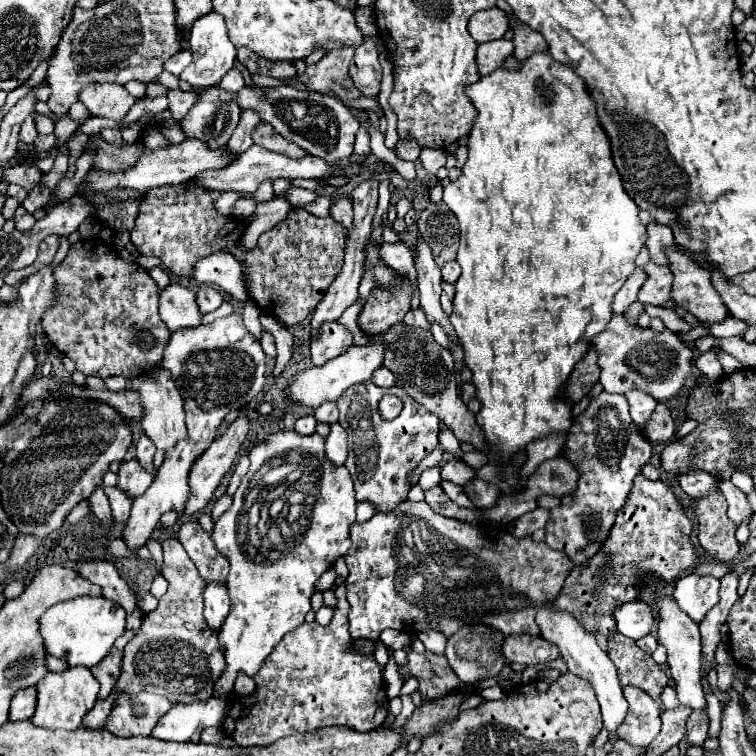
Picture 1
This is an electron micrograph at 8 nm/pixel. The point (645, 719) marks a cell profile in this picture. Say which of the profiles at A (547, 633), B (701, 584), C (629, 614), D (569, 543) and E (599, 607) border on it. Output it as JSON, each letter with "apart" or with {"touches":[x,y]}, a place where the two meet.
{"A":{"touches":[626,711]},"B":"apart","C":"apart","D":"apart","E":"apart"}

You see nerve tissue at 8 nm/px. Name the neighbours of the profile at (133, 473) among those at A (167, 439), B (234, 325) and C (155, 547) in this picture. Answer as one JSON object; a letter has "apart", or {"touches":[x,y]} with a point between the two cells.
{"A":"apart","B":{"touches":[145,491]},"C":"apart"}

